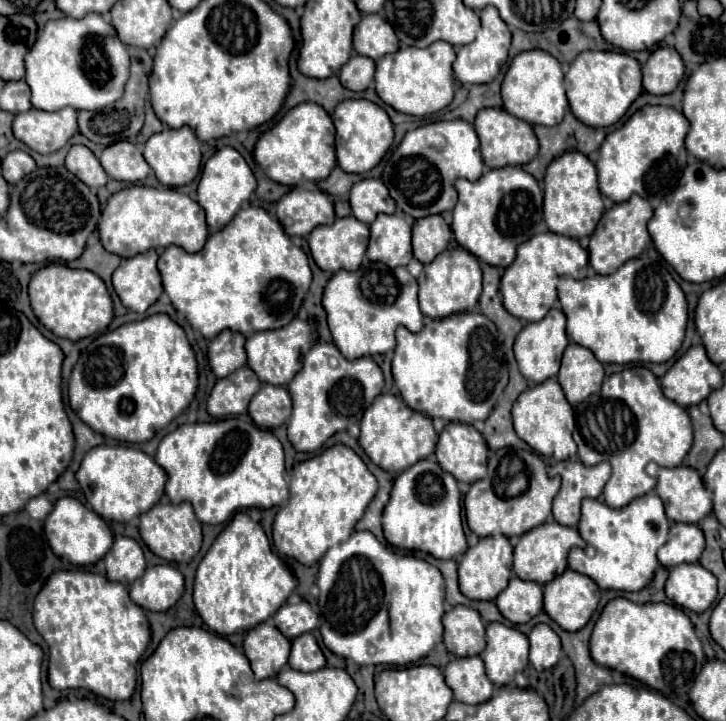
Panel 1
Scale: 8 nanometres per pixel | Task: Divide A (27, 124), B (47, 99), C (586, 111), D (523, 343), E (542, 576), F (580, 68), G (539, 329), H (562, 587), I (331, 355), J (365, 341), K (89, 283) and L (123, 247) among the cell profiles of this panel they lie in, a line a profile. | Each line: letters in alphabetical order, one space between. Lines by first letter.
A
B
C F
D G
E
H
I
J
K
L

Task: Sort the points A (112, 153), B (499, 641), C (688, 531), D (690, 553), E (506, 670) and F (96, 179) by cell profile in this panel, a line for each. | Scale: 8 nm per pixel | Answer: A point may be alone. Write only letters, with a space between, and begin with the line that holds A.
A
B E
C D
F

